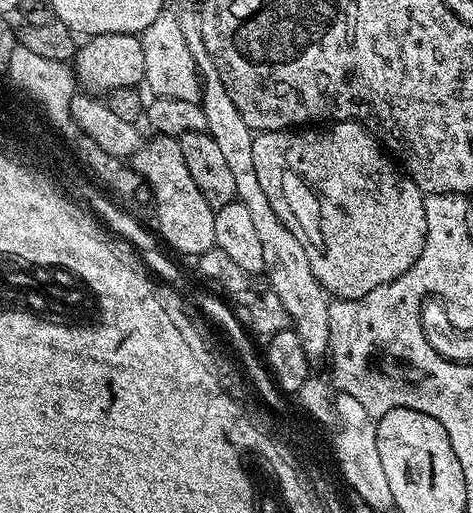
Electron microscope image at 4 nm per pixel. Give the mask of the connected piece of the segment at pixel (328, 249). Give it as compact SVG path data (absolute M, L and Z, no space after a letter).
M352 119L331 122L329 125L310 125L305 129L287 129L284 131L260 131L252 141L252 161L256 165L256 178L260 186L272 201L272 209L276 209L276 217L288 225L288 229L302 242L308 253L308 265L312 267L312 273L316 281L335 300L354 299L364 297L371 293L377 286L392 282L400 278L420 257L426 240L428 221L424 213L424 193L412 182L410 176L400 170L399 164L384 150L377 135L365 127L363 123L356 123Z

